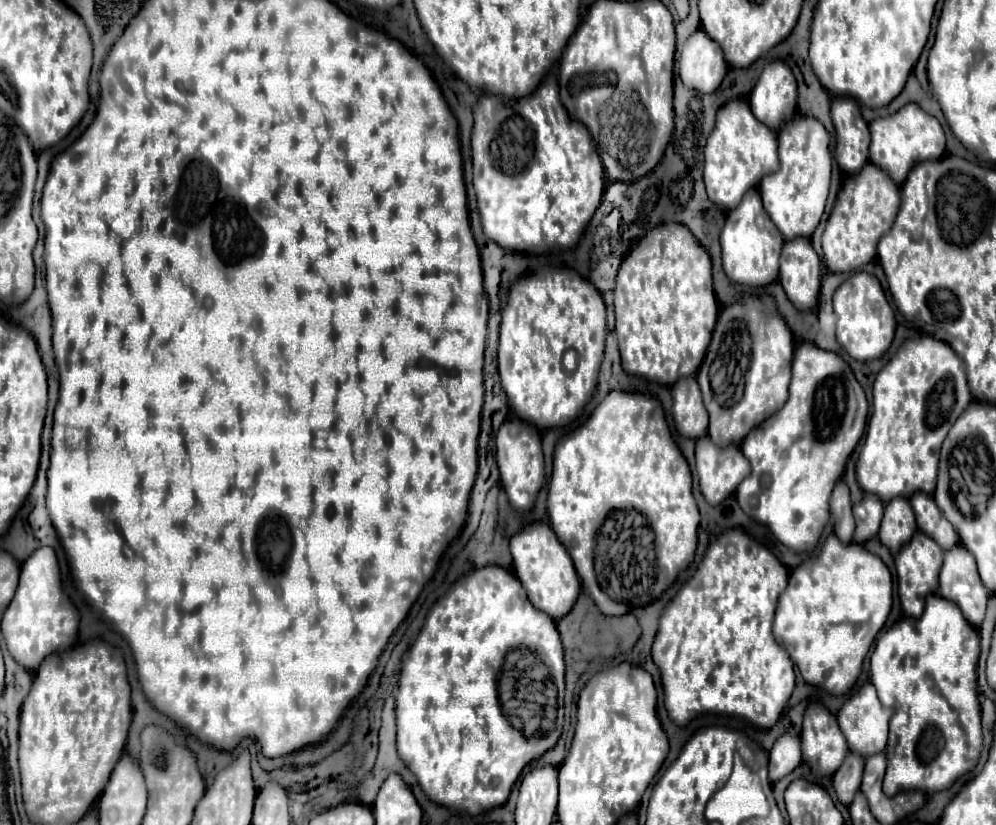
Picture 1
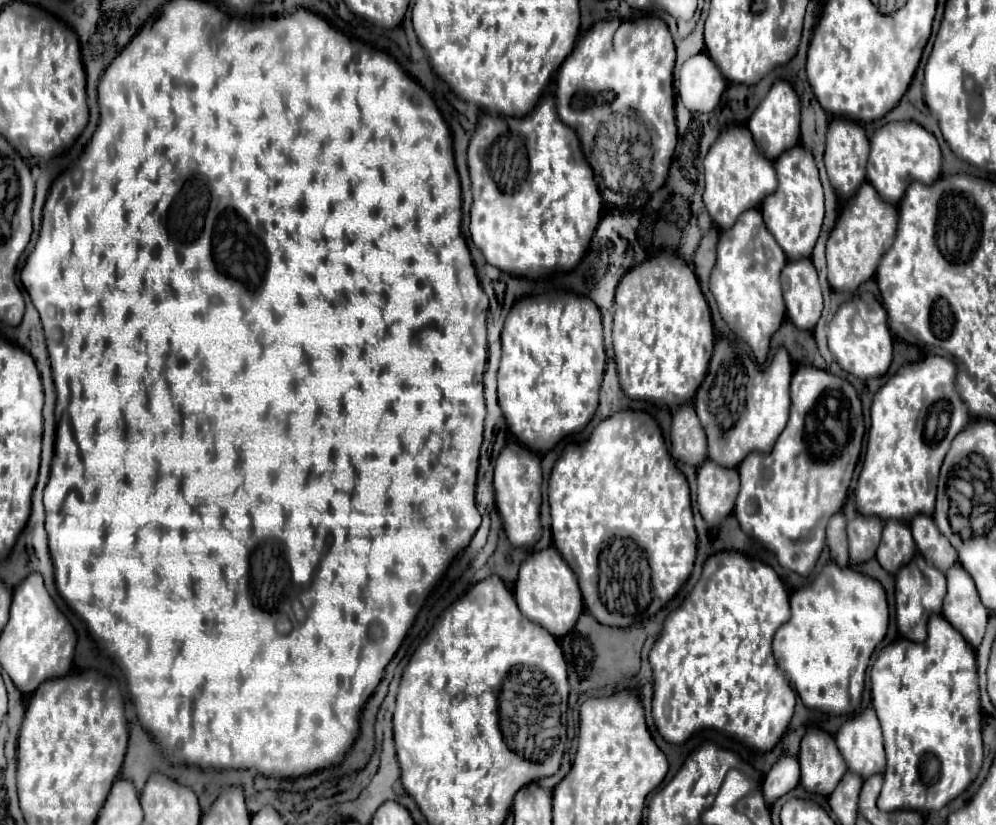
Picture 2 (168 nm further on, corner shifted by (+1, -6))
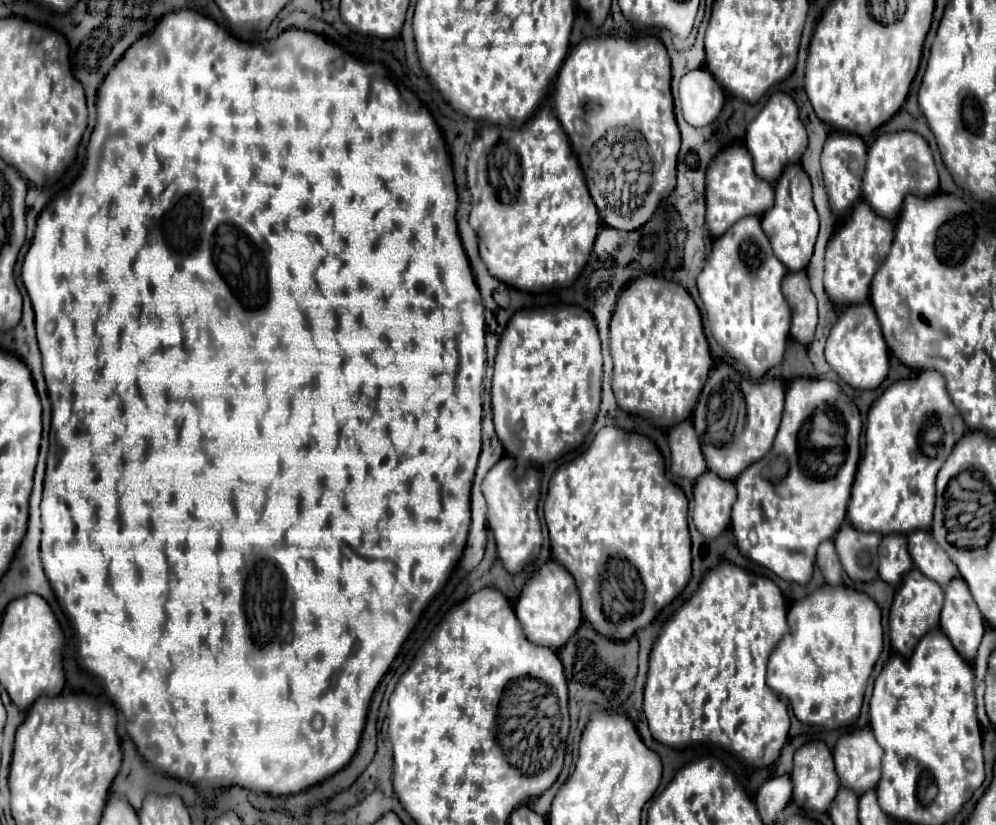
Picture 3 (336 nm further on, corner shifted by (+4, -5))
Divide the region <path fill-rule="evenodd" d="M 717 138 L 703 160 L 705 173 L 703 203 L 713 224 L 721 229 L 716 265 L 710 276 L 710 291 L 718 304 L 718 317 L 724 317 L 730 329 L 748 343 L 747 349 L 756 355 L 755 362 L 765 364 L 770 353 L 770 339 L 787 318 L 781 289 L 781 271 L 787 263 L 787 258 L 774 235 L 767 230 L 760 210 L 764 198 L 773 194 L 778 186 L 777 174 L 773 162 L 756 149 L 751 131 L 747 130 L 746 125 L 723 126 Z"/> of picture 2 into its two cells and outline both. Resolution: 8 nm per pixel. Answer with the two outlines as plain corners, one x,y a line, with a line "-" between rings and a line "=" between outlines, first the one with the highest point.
746,125
723,126
717,138
703,160
703,203
713,224
721,230
729,230
746,210
761,208
764,198
776,190
778,179
773,162
756,149
751,131
747,130
=
760,209
746,210
745,214
741,214
738,218
737,223
734,223
734,226
720,232
716,265
710,276
710,291
714,294
718,304
718,317
724,317
724,321
730,325
730,329
748,343
747,349
756,355
755,362
758,364
767,363
770,339
787,318
781,289
781,271
786,263
784,250
778,246
774,235
767,230

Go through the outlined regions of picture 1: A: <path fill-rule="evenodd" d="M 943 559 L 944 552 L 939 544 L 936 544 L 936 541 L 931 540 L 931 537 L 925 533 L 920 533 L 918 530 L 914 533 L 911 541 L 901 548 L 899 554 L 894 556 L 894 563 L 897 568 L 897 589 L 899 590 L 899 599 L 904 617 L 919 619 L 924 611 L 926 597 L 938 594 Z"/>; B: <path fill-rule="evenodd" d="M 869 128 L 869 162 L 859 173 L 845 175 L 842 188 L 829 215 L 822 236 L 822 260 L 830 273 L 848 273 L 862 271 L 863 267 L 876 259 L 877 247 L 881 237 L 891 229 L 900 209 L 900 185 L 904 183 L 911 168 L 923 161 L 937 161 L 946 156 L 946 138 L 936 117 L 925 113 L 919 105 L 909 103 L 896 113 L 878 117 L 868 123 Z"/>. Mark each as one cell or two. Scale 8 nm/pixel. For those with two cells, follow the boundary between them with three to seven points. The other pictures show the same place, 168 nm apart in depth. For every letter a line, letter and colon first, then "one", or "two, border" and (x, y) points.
A: one
B: two, border (869, 162), (876, 164), (899, 186)

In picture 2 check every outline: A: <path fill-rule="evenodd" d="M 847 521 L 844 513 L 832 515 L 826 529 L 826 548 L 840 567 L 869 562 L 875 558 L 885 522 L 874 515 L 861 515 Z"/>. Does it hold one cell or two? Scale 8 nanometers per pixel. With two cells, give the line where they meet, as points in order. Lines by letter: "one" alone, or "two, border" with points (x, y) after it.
A: two, border (848, 521), (845, 524), (845, 532), (848, 543), (848, 562), (850, 564)

